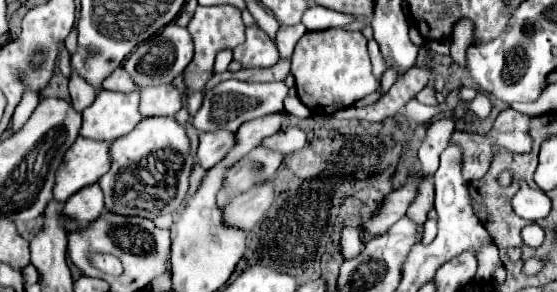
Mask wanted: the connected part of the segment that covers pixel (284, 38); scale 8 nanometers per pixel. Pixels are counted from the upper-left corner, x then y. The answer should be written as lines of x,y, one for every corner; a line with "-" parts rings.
295,24
295,26
281,26
277,32
277,50
281,58
289,58
293,54
295,44
301,40
301,36
307,32
307,28
303,24

